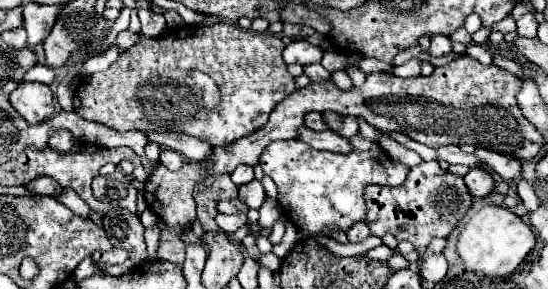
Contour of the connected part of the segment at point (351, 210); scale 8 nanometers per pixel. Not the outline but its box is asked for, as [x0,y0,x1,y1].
[260,133,410,235]

